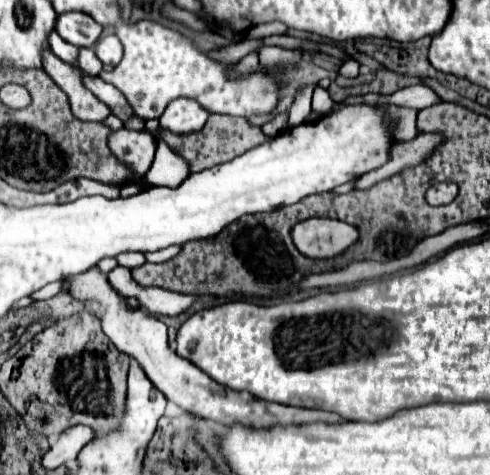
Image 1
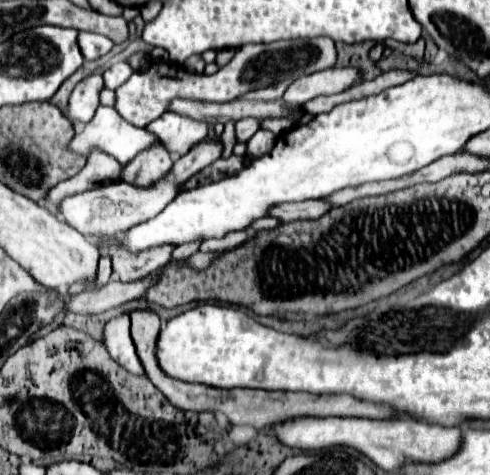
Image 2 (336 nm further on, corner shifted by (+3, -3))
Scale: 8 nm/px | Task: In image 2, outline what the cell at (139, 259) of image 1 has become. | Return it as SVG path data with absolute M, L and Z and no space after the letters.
M199 241L193 243L193 245L185 245L185 247L179 245L179 247L173 249L171 259L175 259L175 261L185 261L185 259L189 259L193 253L197 253L197 249L199 249Z

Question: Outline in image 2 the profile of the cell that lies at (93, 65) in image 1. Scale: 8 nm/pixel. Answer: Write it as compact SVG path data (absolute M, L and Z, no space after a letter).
M99 105L97 107L97 113L95 117L85 125L85 129L81 129L73 141L71 141L71 149L79 155L87 155L89 149L93 147L101 147L101 151L113 155L117 161L121 161L123 165L127 165L141 149L153 145L157 141L157 137L153 137L153 133L149 133L147 129L139 129L135 125L129 125L113 107L105 107L105 105Z

